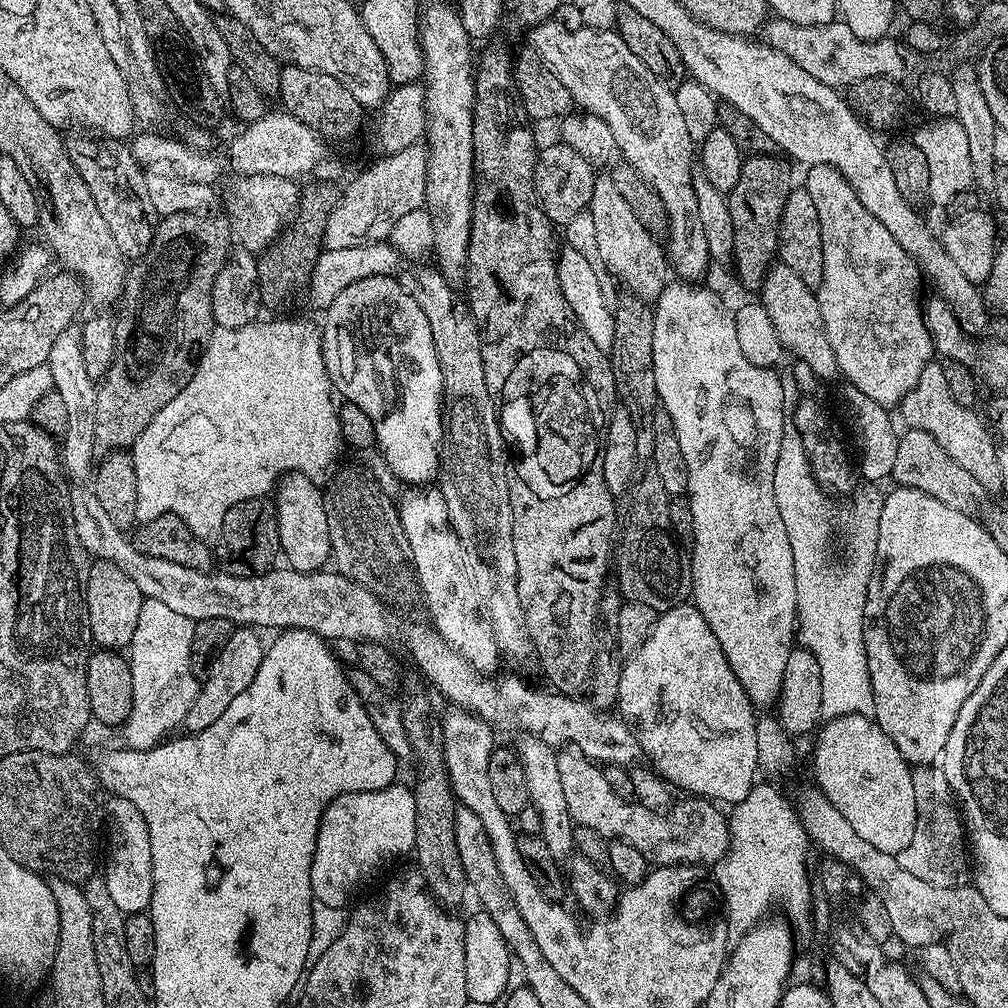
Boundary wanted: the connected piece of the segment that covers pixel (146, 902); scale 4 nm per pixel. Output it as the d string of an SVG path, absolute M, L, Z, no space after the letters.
M113 795L107 799L102 804L103 811L108 811L108 861L102 864L106 890L110 890L110 899L118 910L125 914L143 912L151 905L154 890L150 830L146 826L146 818L142 818L134 802L126 802L126 798Z

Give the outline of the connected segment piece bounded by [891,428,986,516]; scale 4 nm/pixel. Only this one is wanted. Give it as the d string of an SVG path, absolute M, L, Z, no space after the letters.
M908 428L905 433L900 436L898 442L898 454L894 457L891 479L896 480L895 483L899 487L917 488L922 490L922 494L930 494L930 498L938 498L938 502L950 506L950 510L976 516L986 504L986 493L978 478L962 470L962 466L958 466L954 458L950 458L941 450L935 438L926 434L926 430Z

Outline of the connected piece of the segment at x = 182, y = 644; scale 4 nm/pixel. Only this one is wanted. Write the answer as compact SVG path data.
M146 606L138 614L138 630L134 630L130 645L132 709L122 728L127 747L140 752L152 748L171 733L171 728L183 725L201 686L197 669L192 666L195 629L193 620L169 608Z

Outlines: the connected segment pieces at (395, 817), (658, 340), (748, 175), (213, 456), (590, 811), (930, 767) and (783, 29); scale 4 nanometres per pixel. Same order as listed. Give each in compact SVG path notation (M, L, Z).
M397 782L382 790L342 794L334 798L326 806L322 814L322 822L318 826L318 838L312 855L310 866L310 886L312 899L326 902L326 906L344 908L351 898L352 891L364 880L367 872L375 870L379 864L392 860L395 856L404 856L413 851L416 846L416 803L411 787L403 788L403 783Z
M670 282L662 290L662 294L654 301L654 366L656 367L656 389L660 395L659 407L670 414L670 422L674 422L674 434L678 434L678 446L682 446L682 458L686 458L688 467L687 497L694 514L694 534L690 541L692 558L692 594L696 609L706 618L706 626L714 630L714 638L718 638L718 646L722 646L722 654L726 654L726 662L730 662L730 670L734 670L734 678L742 682L746 694L752 699L753 705L775 705L780 698L782 680L786 674L786 658L794 647L794 633L797 631L797 612L794 586L794 550L790 550L792 536L788 532L789 521L782 518L778 510L778 498L774 494L774 470L778 462L778 454L786 447L784 441L784 384L770 368L759 368L749 362L738 343L738 330L733 309L724 305L724 300L716 292L708 288L699 288L696 282Z
M780 154L749 155L742 166L742 174L738 174L738 186L734 186L734 190L727 193L730 222L734 222L732 262L734 273L736 272L740 284L744 288L759 289L760 285L764 283L770 265L777 259L780 246L782 210L786 204L786 198L791 194L794 187L791 167L793 168L793 165Z
M263 320L241 328L217 328L212 333L208 345L204 347L204 353L200 355L186 390L182 390L182 394L178 394L174 402L166 402L166 406L158 410L154 422L150 422L146 430L142 430L142 434L132 445L130 455L134 462L134 474L138 478L137 521L147 522L157 520L160 516L176 516L195 536L211 541L219 536L222 530L222 518L226 518L226 510L230 510L230 506L238 506L238 502L246 502L250 498L268 496L275 489L280 477L288 475L289 472L301 472L303 476L319 481L320 476L327 477L330 469L337 463L336 451L342 448L340 418L337 401L332 401L334 389L324 365L324 338L321 325L317 321L315 324L312 320Z
M563 745L556 757L568 812L579 827L598 830L598 834L605 838L624 840L656 866L715 865L727 854L728 816L720 813L713 801L689 795L684 798L688 800L677 799L665 814L663 811L618 798L618 794L610 790L610 782L606 782L604 768L582 754L578 746Z
M936 764L915 765L912 768L912 781L916 829L910 846L895 856L898 866L934 886L955 888L963 881L960 879L970 872L970 844L966 839L966 825L958 801L952 794L950 782L946 782L943 767Z
M772 18L765 23L762 36L771 48L778 50L778 54L786 54L786 58L793 60L797 66L802 66L806 74L837 90L847 90L853 84L862 82L862 78L885 76L904 82L908 76L909 53L903 43L895 44L892 38L863 40L843 22L802 26L789 20Z

